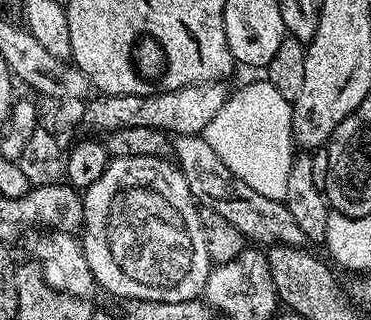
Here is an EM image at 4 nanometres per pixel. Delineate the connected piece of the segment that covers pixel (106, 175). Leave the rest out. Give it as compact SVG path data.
M124 155L122 159L110 158L107 169L103 169L103 177L99 177L99 181L95 181L90 187L84 188L83 202L85 204L85 222L83 224L85 235L80 236L80 241L81 246L85 248L89 272L93 275L93 282L98 288L102 287L103 290L110 291L111 294L125 299L124 301L144 301L147 303L187 301L198 298L204 292L205 282L211 270L211 260L205 240L205 226L201 223L201 211L198 204L195 202L191 189L176 162L160 155Z

